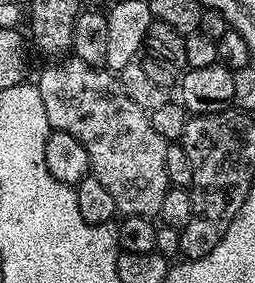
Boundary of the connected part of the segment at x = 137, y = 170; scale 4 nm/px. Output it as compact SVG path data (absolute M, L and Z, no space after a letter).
M74 57L56 63L59 64L45 68L37 78L49 125L56 131L77 137L77 141L85 145L91 175L105 185L120 216L158 216L169 186L165 173L168 140L153 129L150 114L143 111L141 105L129 101L112 72L103 67L91 67Z

